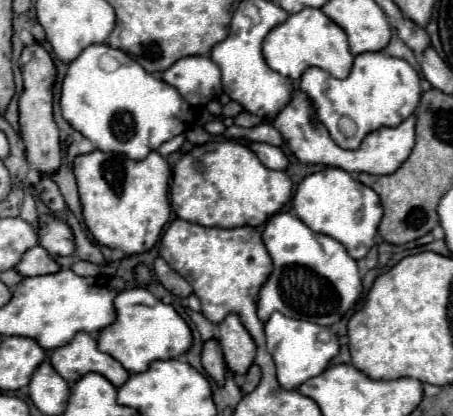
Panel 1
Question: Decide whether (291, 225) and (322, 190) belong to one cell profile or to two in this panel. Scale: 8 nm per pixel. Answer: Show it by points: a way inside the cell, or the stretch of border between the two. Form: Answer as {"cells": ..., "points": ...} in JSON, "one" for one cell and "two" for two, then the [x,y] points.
{"cells":"two","points":[[292,211],[295,215],[298,215],[298,218],[310,230],[318,234],[326,234],[326,236],[341,242],[348,251],[348,254],[357,261]]}

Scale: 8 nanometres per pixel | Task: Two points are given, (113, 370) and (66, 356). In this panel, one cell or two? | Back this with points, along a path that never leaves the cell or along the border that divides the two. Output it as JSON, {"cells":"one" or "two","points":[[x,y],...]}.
{"cells":"one","points":[[84,348]]}

